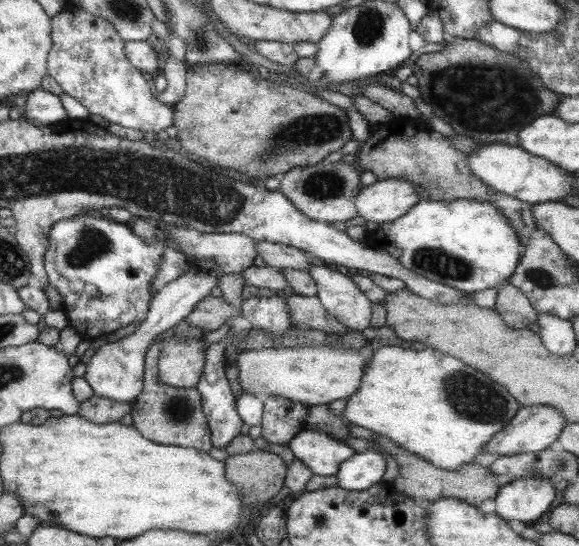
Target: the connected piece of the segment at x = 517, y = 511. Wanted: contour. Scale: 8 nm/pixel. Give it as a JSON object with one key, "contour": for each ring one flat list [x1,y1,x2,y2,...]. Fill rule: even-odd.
{"contour":[[522,477,502,486,493,498,495,514,522,526,542,520,554,499,554,489,548,481]]}

